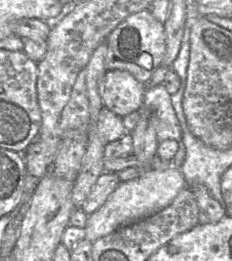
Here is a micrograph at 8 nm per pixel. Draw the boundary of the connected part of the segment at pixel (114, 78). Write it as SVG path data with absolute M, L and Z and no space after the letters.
M110 70L103 81L103 105L122 118L144 105L145 91L145 85L128 71Z

